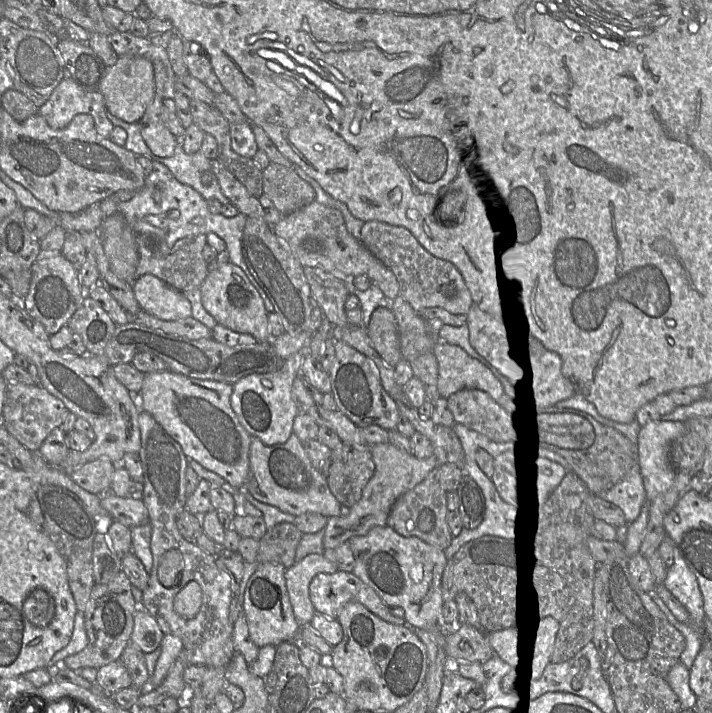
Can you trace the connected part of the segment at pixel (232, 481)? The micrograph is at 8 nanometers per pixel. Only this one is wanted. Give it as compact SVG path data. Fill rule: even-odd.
M165 370L145 374L140 392L134 395L141 409L149 413L180 444L189 460L197 461L205 469L221 476L231 486L245 489L244 485L249 475L251 436L231 408L232 391L233 385L230 383L195 379Z

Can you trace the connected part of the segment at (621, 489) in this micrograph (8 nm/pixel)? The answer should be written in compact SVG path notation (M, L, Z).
M639 461L619 483L596 496L619 507L625 514L627 524L636 520L647 502Z

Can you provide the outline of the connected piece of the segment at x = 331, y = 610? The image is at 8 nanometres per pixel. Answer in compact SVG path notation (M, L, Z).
M337 571L334 574L320 573L316 575L310 583L309 587L310 599L317 612L329 619L337 619L341 608L348 602L359 602L370 612L383 619L386 622L395 625L411 625L404 619L404 610L402 608L390 608L387 606L379 595L357 576L351 573Z

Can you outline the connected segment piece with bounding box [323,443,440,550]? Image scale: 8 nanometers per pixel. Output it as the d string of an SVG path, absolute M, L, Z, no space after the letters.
M391 443L369 447L375 463L375 473L363 489L361 499L351 508L348 516L328 519L323 539L325 550L336 548L352 537L364 536L375 527L385 527L398 498L423 482L440 465L435 456L418 459L413 454L400 451Z

